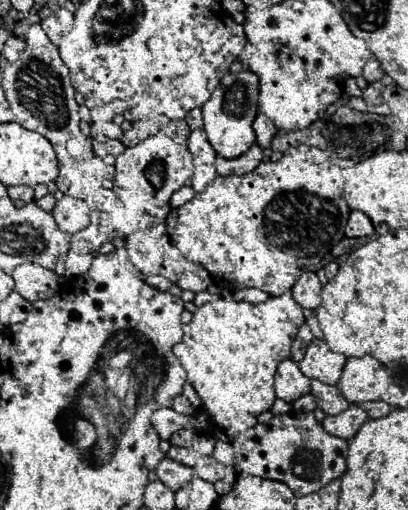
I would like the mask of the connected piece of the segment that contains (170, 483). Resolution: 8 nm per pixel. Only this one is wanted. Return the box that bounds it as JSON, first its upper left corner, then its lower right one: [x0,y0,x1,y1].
[156,457,194,491]

